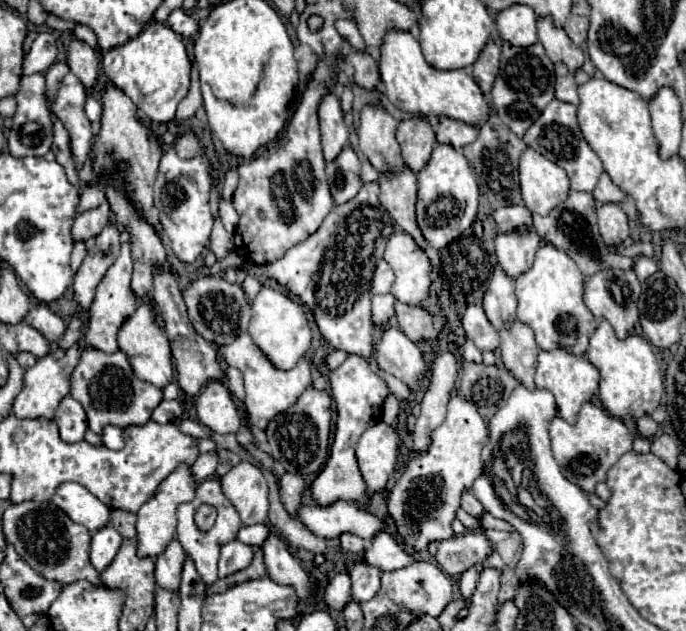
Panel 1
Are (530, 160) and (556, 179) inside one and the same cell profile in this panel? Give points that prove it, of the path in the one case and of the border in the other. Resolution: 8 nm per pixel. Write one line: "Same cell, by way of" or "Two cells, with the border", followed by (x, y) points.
Same cell, by way of (549, 179)

